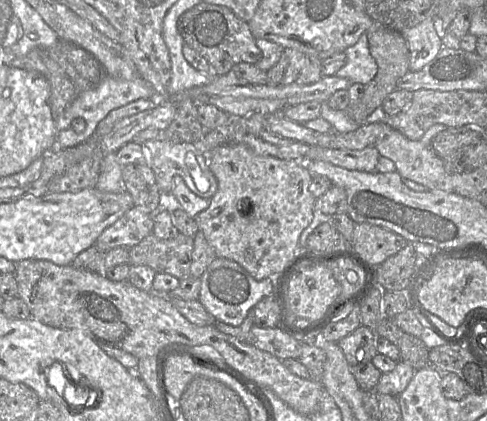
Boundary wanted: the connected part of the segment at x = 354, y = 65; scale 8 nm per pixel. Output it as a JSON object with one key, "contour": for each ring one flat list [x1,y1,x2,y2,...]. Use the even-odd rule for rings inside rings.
{"contour":[[362,34,358,42,348,47,344,53,346,64,335,76,346,78,352,83,367,85,378,71,377,63,369,51,367,34]]}

